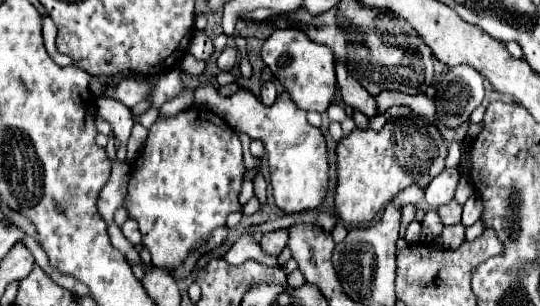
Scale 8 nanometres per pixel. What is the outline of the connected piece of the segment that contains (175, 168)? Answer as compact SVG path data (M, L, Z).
M189 109L181 111L175 117L159 117L149 127L143 153L133 163L131 181L123 201L129 219L135 219L139 223L143 245L151 251L151 263L155 267L173 271L183 263L189 249L203 243L213 229L225 227L227 215L233 211L241 211L237 197L241 191L243 175L245 165L239 135L219 115L211 111Z

